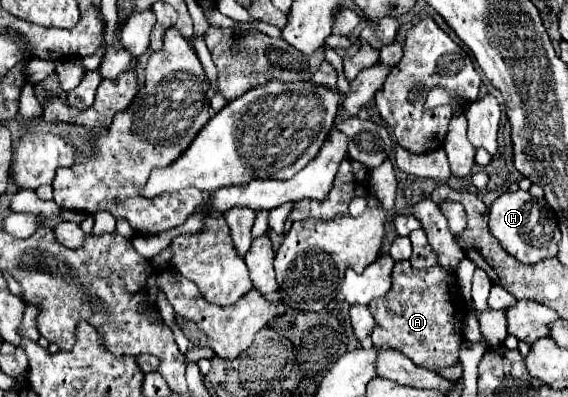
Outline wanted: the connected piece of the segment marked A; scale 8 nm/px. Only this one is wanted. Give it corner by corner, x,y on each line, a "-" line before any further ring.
399,261
393,267
391,279
391,291
369,303
369,311
377,325
371,333
373,347
395,347
419,367
431,371
457,363
459,347
463,343
461,323
467,317
467,303
459,299
455,275
449,275
449,271
443,271
439,265
415,269
411,267
411,261

